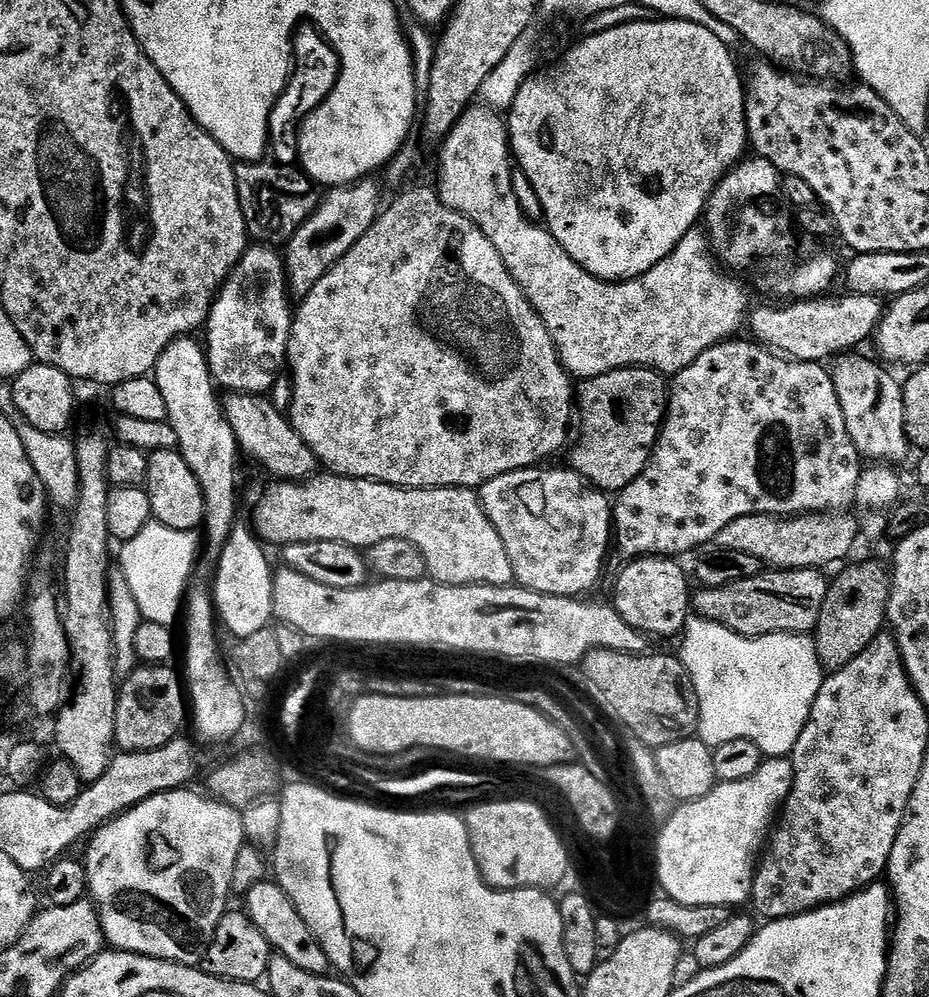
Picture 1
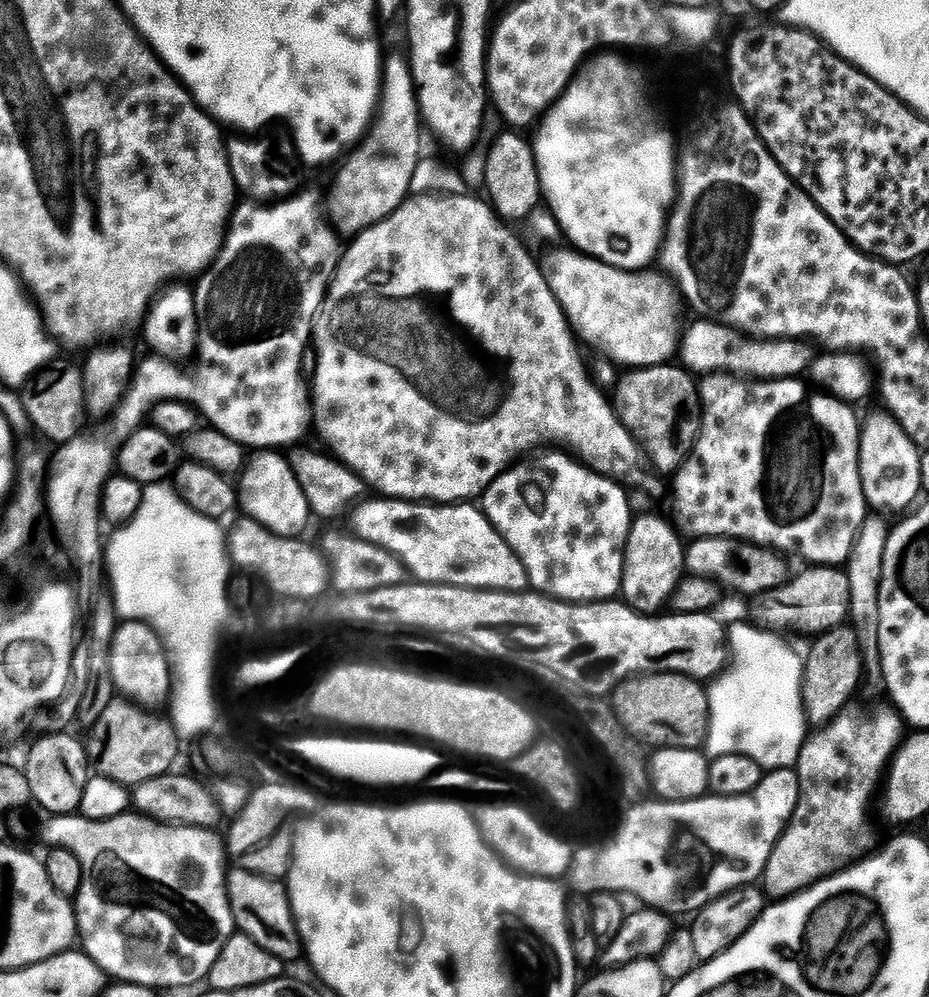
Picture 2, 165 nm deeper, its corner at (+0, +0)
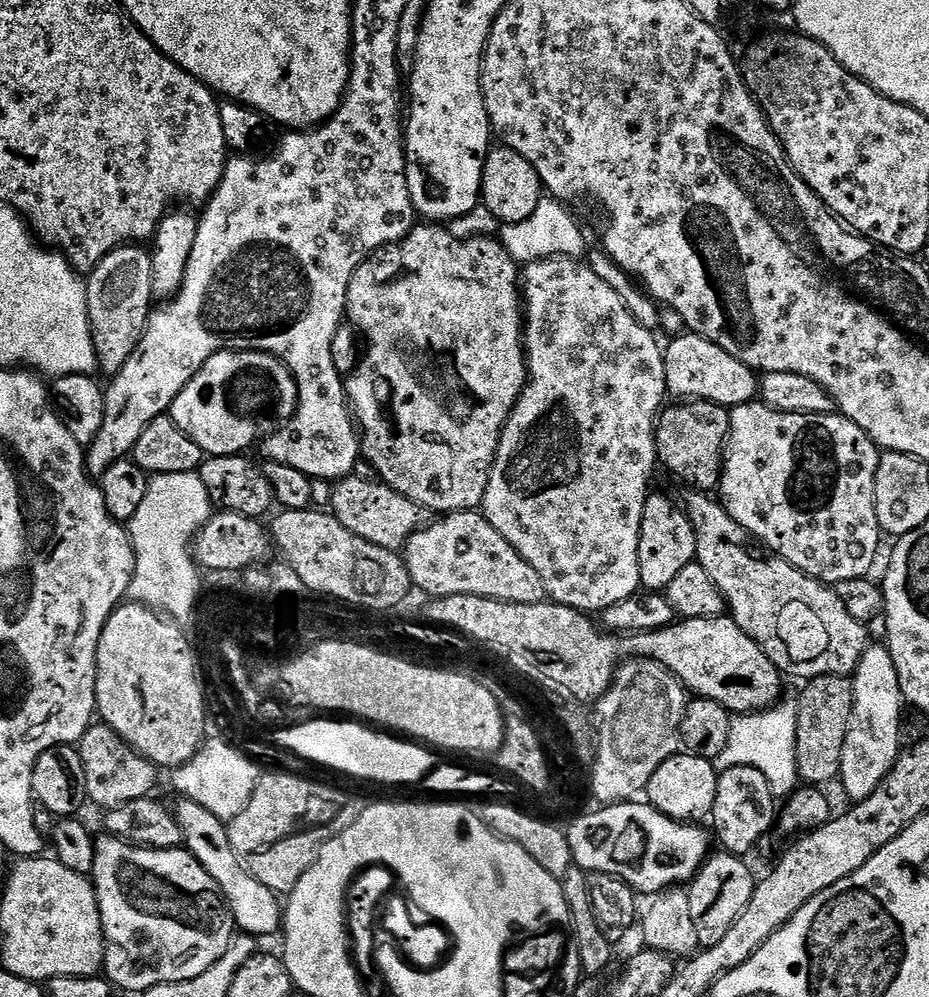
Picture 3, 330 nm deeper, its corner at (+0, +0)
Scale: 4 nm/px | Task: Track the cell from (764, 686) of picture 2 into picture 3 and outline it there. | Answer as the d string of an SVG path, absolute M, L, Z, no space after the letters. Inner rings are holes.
M777 703L763 712L740 714L730 726L730 742L714 761L717 773L734 766L754 766L770 782L770 790L778 798L791 797L801 783L796 765L796 704Z

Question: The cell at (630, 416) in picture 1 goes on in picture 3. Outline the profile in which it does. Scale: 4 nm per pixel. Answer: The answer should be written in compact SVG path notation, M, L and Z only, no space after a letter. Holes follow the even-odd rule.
M693 400L676 402L676 405L665 407L656 422L656 458L681 480L689 489L697 492L715 493L720 486L720 472L724 468L724 445L728 442L730 430L729 409L714 402Z

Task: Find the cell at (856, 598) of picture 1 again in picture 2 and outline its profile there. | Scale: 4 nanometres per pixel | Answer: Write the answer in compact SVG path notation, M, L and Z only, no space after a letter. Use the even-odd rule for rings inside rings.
M841 626L832 628L829 632L822 632L811 641L812 649L804 660L804 689L802 698L804 699L804 710L806 720L809 725L823 726L840 715L840 711L853 701L856 687L860 684L860 676L865 675L864 656L860 649L859 636L852 626Z

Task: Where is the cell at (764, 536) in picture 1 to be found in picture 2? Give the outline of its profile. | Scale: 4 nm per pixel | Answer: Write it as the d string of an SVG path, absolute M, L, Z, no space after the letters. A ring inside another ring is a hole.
M701 536L693 539L684 553L684 567L691 575L715 580L725 589L741 592L745 598L769 592L787 582L790 579L787 562L781 553L773 549L734 540L730 536Z

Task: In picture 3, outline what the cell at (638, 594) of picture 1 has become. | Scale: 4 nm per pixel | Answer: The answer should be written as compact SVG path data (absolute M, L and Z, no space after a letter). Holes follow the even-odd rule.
M653 491L642 510L642 530L638 538L638 574L641 589L663 593L674 577L696 558L696 539L683 507L668 496Z

